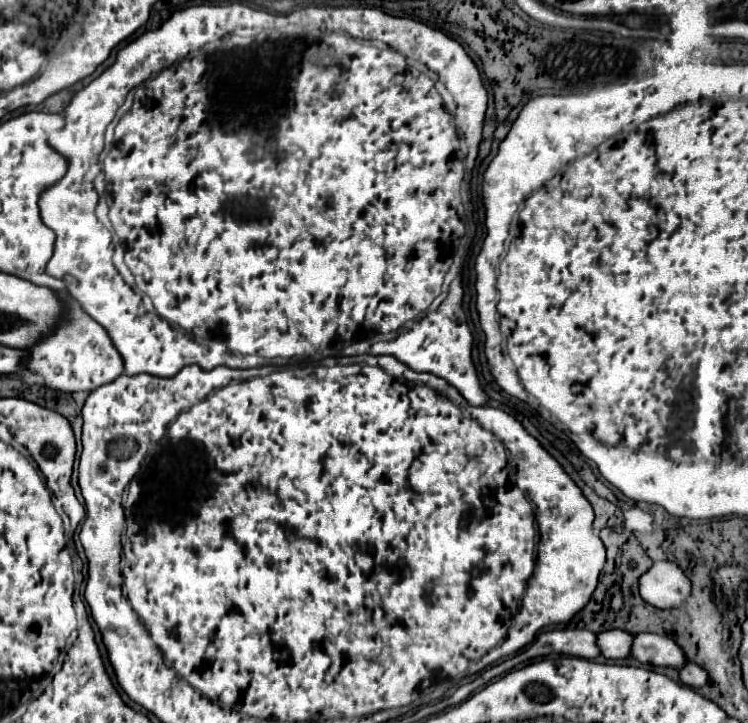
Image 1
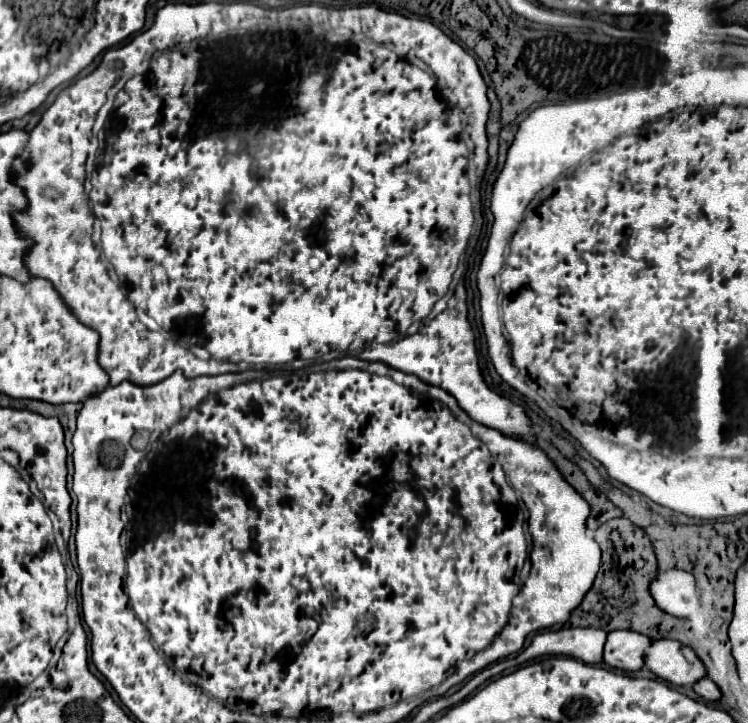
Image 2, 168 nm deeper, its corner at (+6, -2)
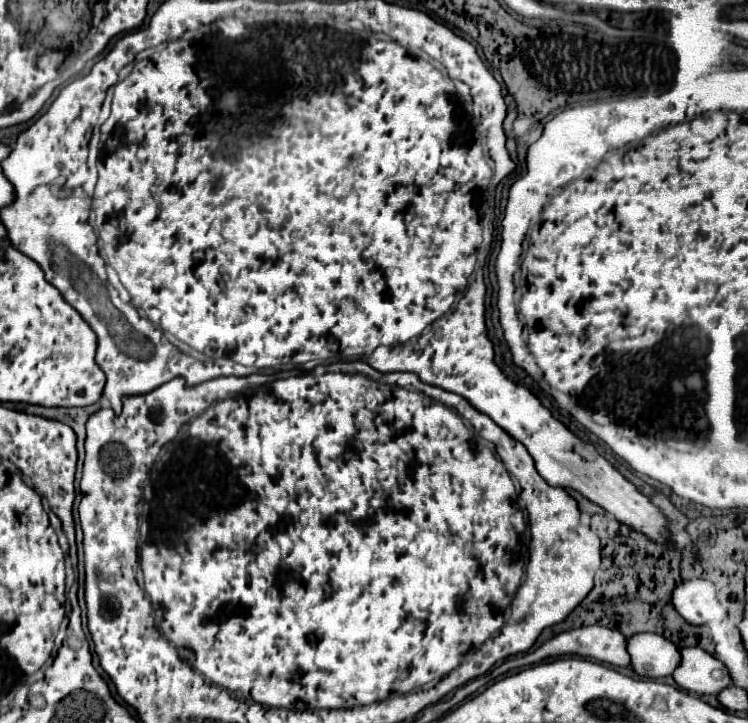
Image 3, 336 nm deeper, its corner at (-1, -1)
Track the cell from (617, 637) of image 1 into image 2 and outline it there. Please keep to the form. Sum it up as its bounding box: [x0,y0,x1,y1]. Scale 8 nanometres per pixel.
[603,630,651,672]

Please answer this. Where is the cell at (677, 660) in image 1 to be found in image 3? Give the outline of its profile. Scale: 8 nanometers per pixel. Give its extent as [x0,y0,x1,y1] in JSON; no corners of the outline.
[674,647,732,695]

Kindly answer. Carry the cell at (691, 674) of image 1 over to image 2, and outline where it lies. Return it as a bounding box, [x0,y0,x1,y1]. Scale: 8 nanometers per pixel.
[693,678,721,700]

